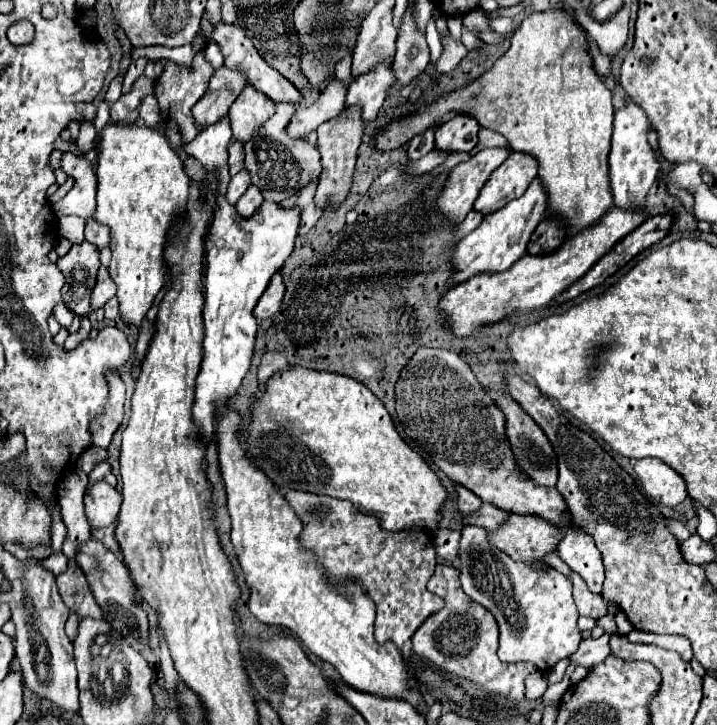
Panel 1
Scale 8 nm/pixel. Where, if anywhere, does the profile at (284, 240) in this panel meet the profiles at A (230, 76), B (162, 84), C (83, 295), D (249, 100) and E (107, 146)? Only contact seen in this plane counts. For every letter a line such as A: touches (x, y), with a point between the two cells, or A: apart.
A: touches (213, 122)
B: touches (180, 131)
C: apart
D: touches (230, 126)
E: touches (170, 145)

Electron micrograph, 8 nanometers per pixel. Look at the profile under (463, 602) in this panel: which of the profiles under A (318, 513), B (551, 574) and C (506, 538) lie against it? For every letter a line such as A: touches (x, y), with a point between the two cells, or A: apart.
A: touches (432, 594)
B: touches (493, 619)
C: apart

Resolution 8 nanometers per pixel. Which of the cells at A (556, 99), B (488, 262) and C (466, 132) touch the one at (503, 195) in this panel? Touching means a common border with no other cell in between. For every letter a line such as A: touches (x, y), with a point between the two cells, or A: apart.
A: touches (533, 157)
B: touches (513, 198)
C: apart

